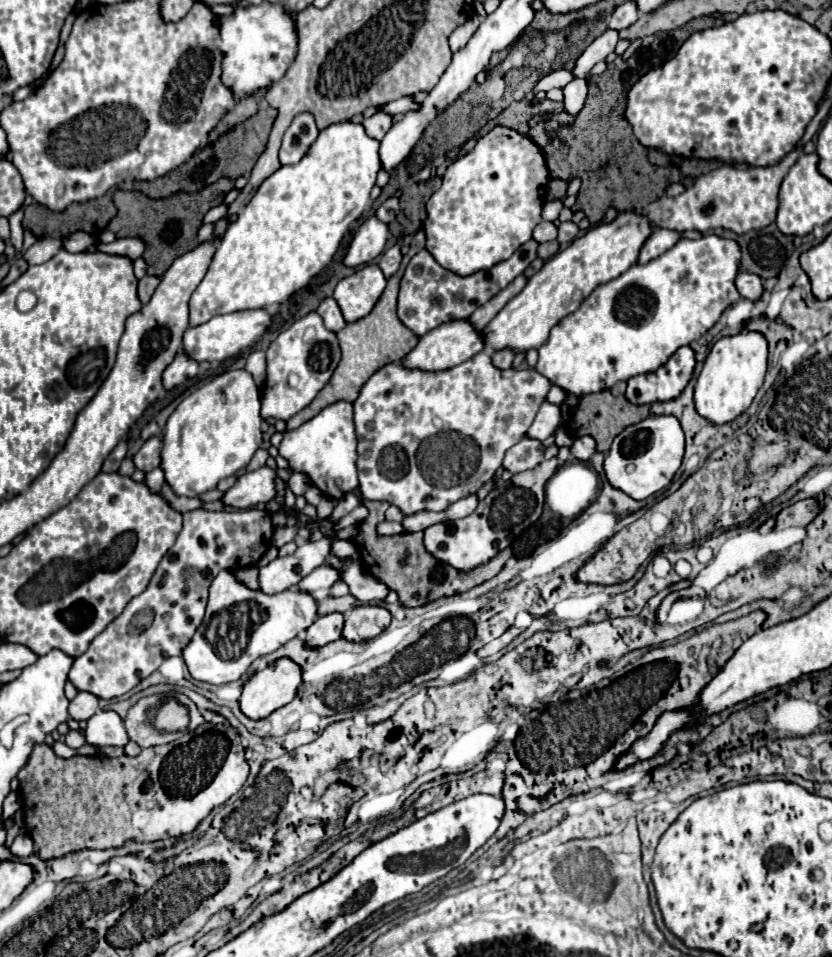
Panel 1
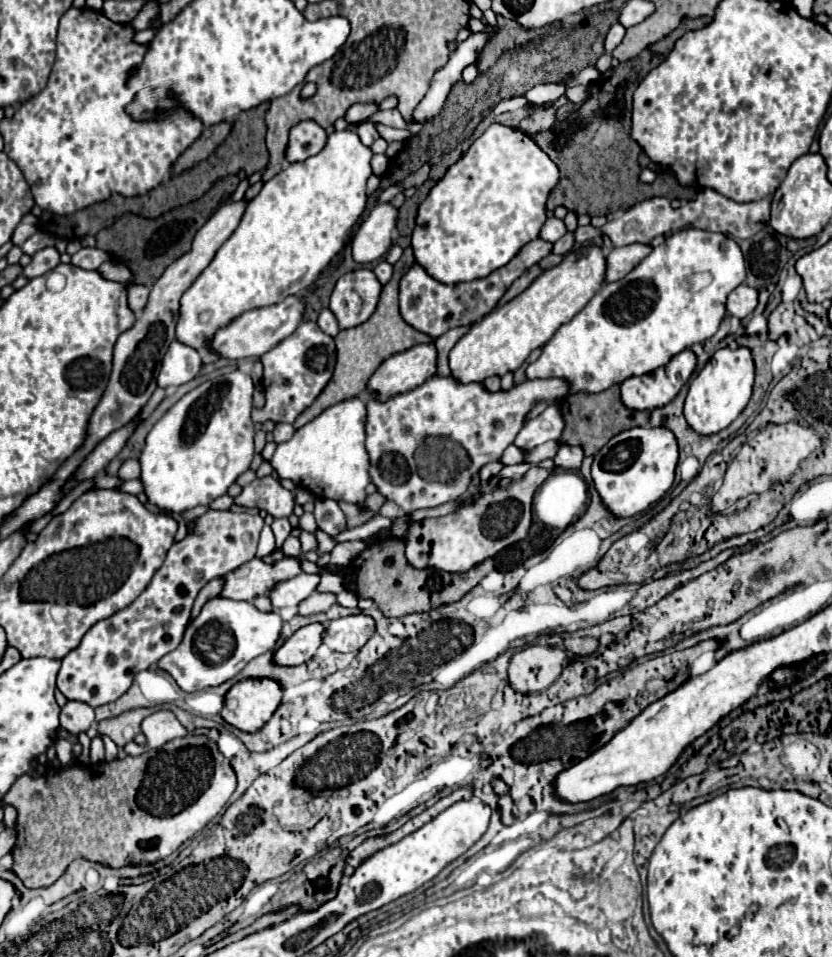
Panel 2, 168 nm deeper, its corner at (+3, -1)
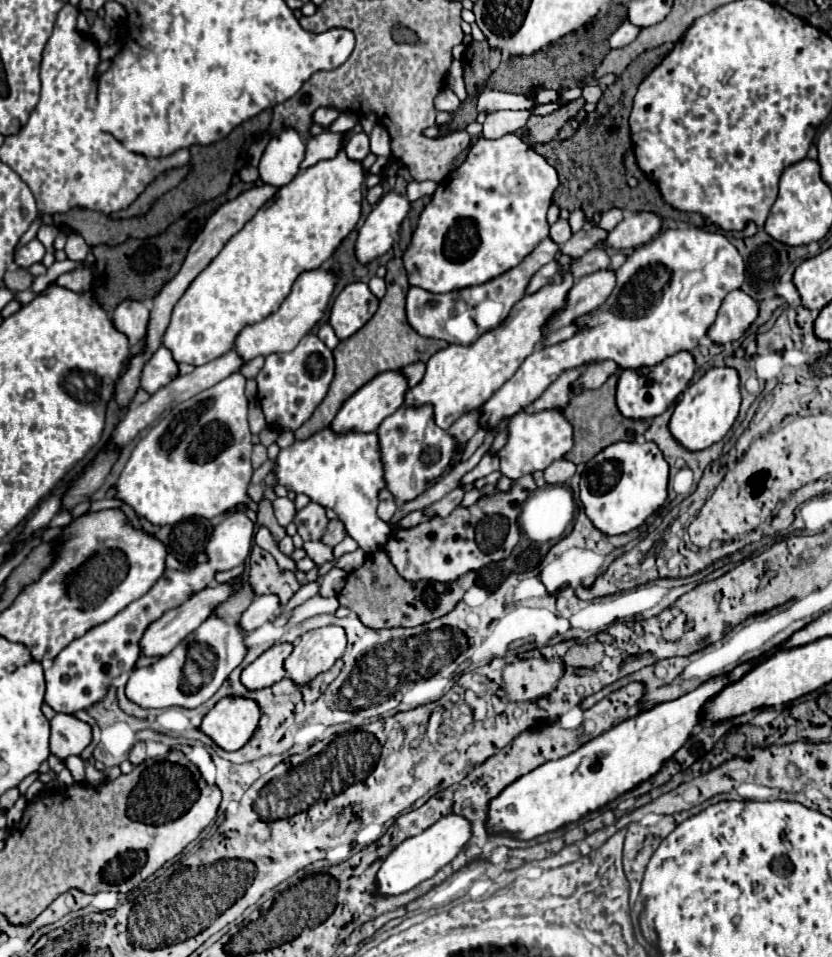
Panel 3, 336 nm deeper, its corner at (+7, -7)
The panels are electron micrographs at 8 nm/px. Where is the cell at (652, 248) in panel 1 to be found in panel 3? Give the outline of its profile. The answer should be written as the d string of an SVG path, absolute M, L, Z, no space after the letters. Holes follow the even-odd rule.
M601 269L601 271L595 271L595 273L579 279L573 285L573 289L569 291L567 309L557 313L551 319L545 333L549 333L551 329L569 325L579 315L585 315L585 313L597 309L611 295L611 291L615 287L615 279L617 279L617 275L613 269Z

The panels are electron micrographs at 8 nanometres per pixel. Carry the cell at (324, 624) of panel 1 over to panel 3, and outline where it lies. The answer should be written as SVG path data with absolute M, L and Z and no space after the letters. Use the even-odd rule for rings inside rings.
M275 643L259 659L255 659L241 673L241 683L247 689L263 689L285 677L285 659L293 651L291 643Z

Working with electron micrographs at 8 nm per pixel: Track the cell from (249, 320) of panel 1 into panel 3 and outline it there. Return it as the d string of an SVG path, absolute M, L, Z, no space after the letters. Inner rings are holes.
M321 269L299 275L291 293L287 295L287 299L281 303L281 307L275 313L271 313L269 317L265 317L259 323L247 325L237 335L237 339L235 339L237 355L241 355L241 359L245 359L245 361L251 361L255 357L267 357L271 353L287 353L293 347L297 347L301 337L305 333L309 333L311 327L323 317L323 311L335 289L335 281L337 281L335 275L331 275L329 271L321 271Z

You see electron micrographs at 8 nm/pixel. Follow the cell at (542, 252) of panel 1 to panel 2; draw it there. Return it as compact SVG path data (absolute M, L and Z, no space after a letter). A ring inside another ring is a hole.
M567 233L565 237L561 237L561 239L553 245L553 253L557 253L557 255L567 255L573 247L575 247L575 235L573 235L573 233Z

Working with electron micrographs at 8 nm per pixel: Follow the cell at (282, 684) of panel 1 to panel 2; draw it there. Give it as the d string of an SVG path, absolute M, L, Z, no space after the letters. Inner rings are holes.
M245 679L235 683L221 709L221 717L243 733L259 731L281 703L281 685L269 679Z

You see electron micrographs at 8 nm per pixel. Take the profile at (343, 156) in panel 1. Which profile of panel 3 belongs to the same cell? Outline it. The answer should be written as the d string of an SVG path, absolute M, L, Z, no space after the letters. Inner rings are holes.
M341 149L333 159L307 167L303 173L297 173L291 183L279 187L277 193L255 213L255 217L227 241L221 253L197 275L185 295L177 301L171 323L163 335L163 345L173 353L173 359L177 363L205 365L233 349L233 341L245 325L257 323L275 313L281 301L289 295L297 275L321 267L337 251L339 243L355 229L361 217L363 179L363 165L349 159Z

